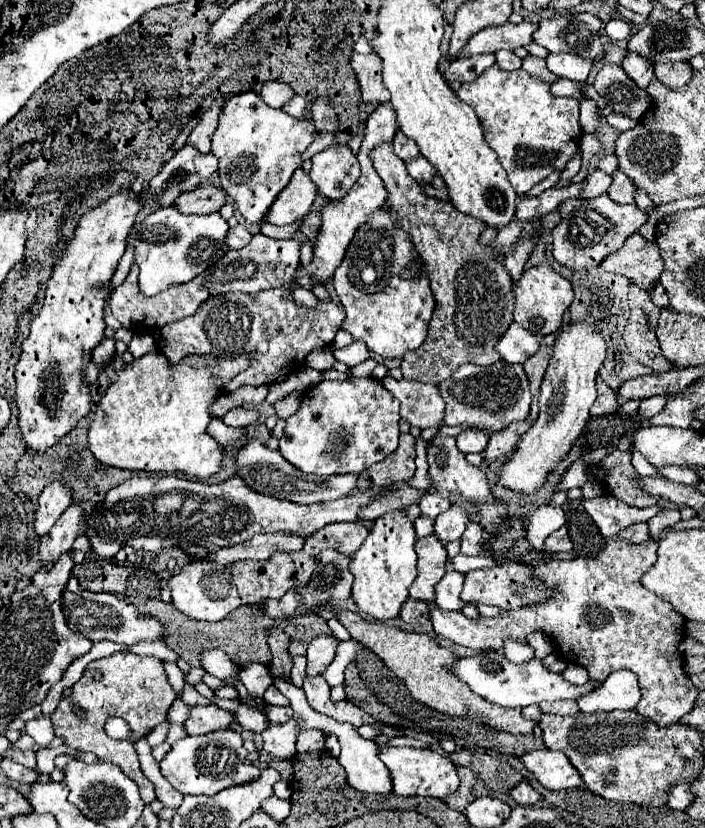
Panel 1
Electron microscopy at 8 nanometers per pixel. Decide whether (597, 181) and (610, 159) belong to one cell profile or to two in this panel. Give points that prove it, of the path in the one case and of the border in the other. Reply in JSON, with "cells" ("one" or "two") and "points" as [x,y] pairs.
{"cells":"two","points":[[598,169],[611,175]]}

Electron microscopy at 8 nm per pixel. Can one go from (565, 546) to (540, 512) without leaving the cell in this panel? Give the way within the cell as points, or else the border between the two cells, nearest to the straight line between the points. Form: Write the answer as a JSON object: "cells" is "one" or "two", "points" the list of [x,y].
{"cells":"two","points":[[542,547],[549,534],[552,534],[553,532],[555,532],[555,530],[558,530],[561,526],[566,525]]}

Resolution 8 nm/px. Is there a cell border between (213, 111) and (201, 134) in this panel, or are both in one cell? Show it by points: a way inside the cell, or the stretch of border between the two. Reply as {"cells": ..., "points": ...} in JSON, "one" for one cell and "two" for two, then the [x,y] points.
{"cells":"one","points":[[207,123]]}

